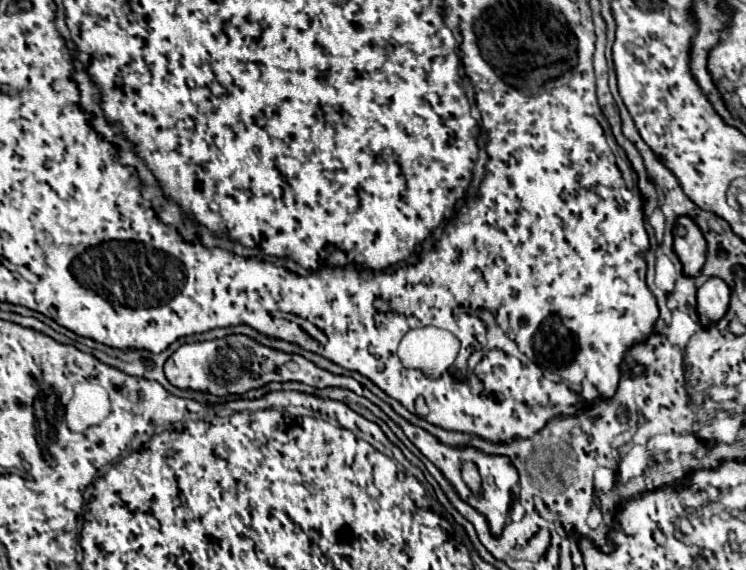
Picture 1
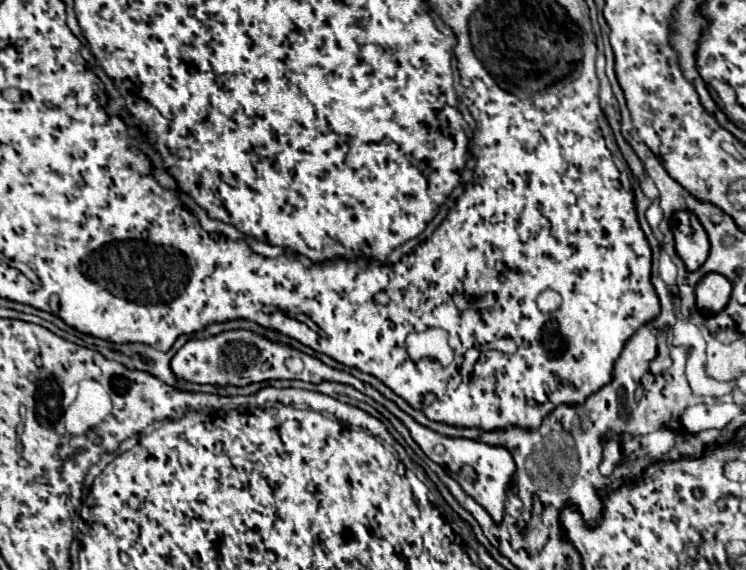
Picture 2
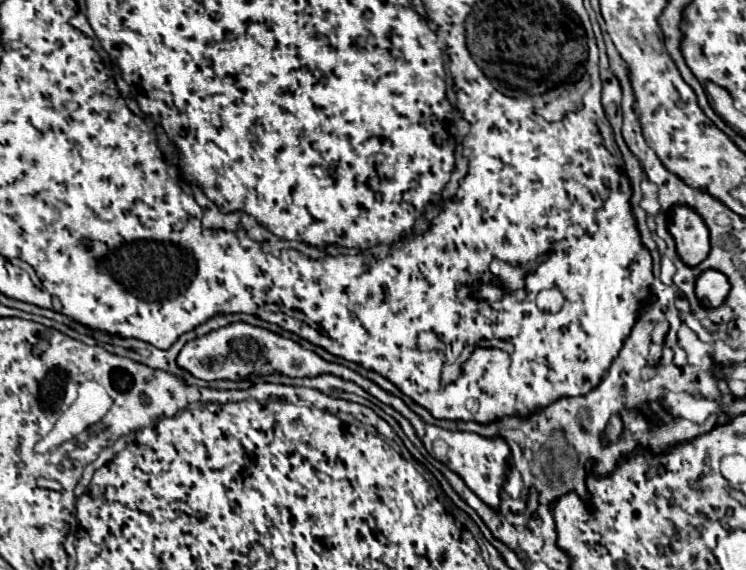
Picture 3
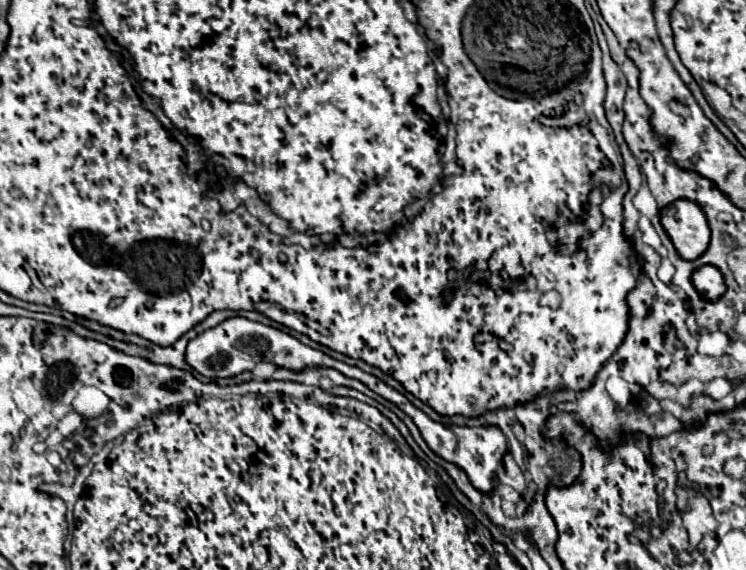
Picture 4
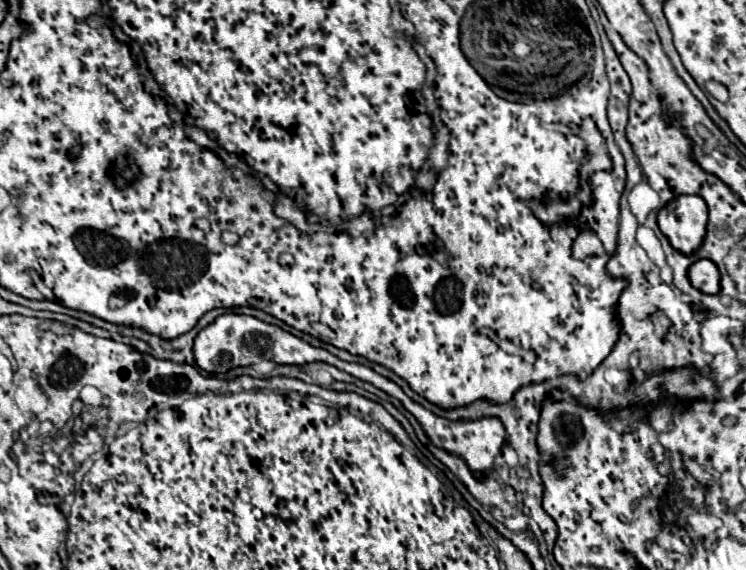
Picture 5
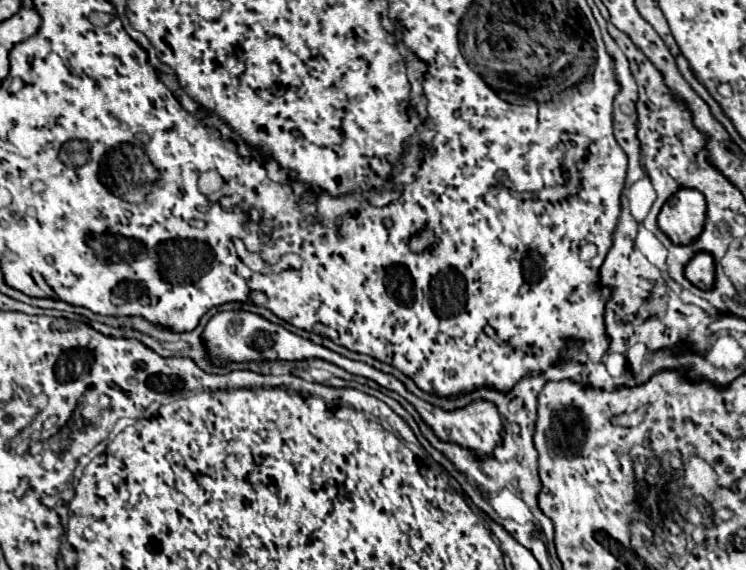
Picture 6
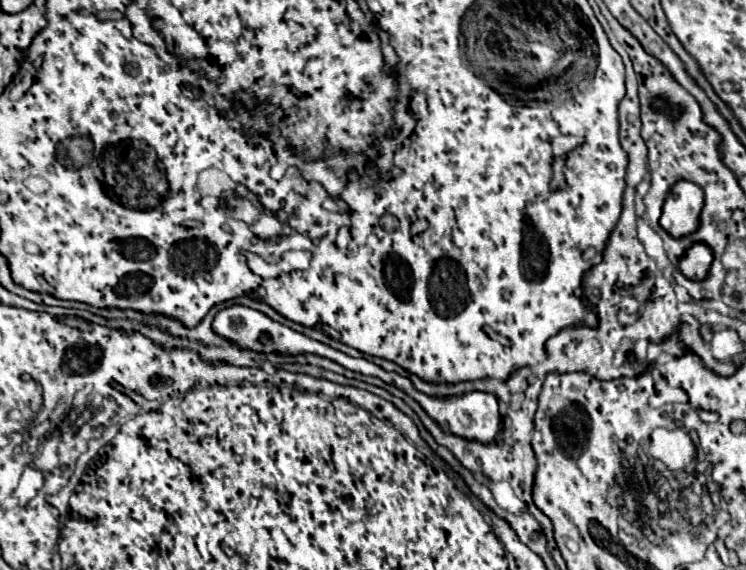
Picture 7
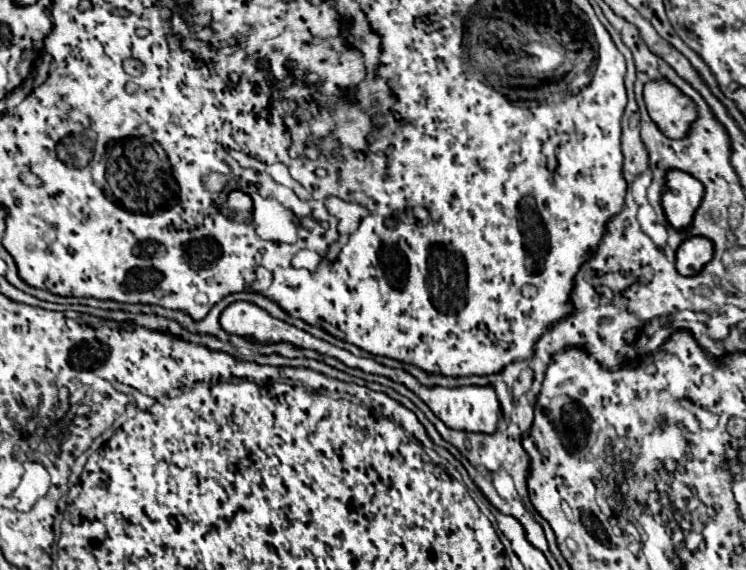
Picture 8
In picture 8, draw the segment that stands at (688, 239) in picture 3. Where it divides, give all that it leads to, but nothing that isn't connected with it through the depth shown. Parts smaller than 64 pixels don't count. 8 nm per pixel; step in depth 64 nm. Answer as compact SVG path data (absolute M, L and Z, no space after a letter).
M668 170L664 192L662 192L662 208L666 212L668 222L674 228L688 228L696 208L700 206L704 196L704 186L700 180L682 170Z

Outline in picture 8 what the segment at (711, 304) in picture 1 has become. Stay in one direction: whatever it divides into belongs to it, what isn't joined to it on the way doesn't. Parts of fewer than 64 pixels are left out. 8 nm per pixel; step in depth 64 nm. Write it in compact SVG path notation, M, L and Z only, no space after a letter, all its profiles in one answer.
M704 236L686 238L676 250L676 270L682 276L692 276L702 270L714 256L714 244Z

